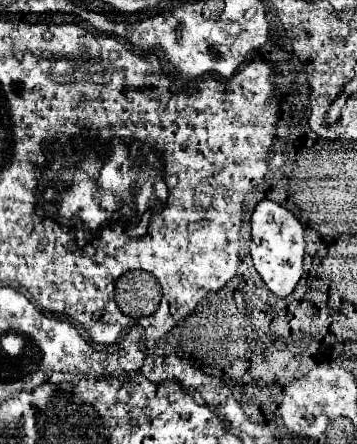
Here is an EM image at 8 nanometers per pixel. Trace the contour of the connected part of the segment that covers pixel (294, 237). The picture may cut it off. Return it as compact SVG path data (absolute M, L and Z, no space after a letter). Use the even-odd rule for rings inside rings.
M263 199L257 203L255 213L251 217L251 259L255 269L259 271L263 283L273 295L287 297L295 285L299 283L303 275L303 253L305 253L305 241L303 241L303 227L297 221L297 217L281 207L275 201Z

